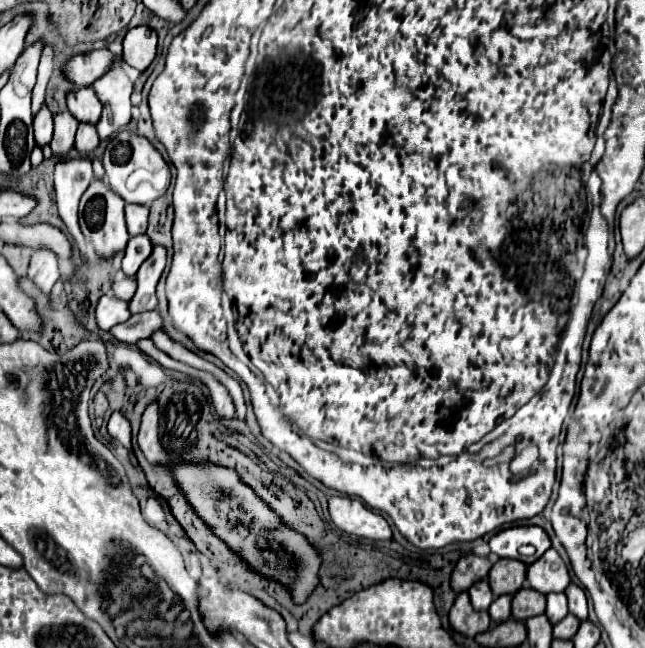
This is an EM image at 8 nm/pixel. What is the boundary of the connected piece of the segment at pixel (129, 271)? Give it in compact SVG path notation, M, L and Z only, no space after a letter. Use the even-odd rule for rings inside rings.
M133 236L129 242L127 242L127 248L125 248L125 256L123 256L123 272L127 276L135 276L139 266L149 258L151 254L151 242L147 240L147 236Z

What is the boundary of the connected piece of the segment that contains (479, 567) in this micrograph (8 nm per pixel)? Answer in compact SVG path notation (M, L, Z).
M469 554L469 556L463 556L453 574L451 574L451 588L461 594L461 592L467 592L475 582L487 578L491 570L491 562L489 558L485 556L475 556L475 554Z

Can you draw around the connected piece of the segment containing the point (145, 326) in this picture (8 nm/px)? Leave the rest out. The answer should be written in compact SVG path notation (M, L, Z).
M151 310L151 312L135 314L127 322L121 322L119 326L113 326L109 330L109 334L113 338L117 338L119 342L135 344L141 338L149 338L159 328L161 328L161 316L159 316L157 310Z

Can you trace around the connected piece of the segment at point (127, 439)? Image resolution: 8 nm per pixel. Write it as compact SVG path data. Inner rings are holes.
M121 412L111 414L111 418L107 422L107 430L109 430L109 436L113 440L121 442L125 448L131 450L131 424Z

